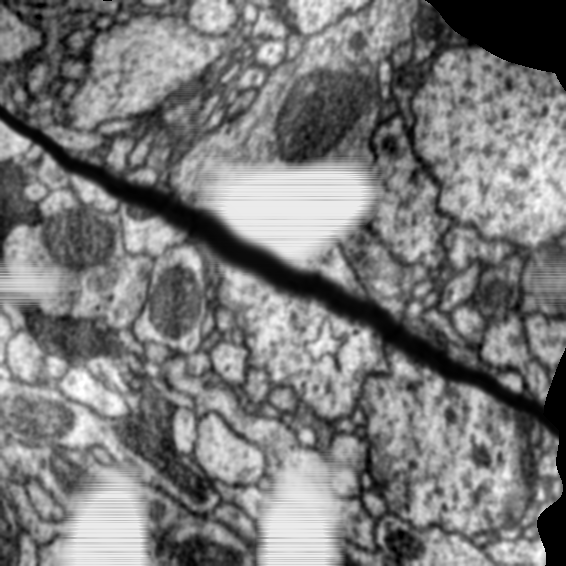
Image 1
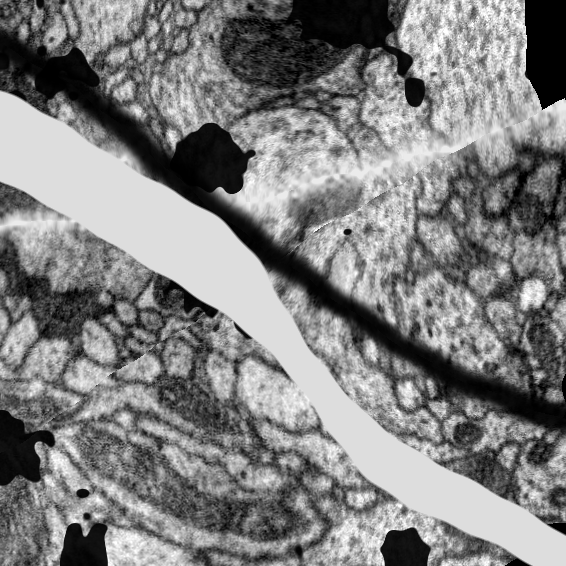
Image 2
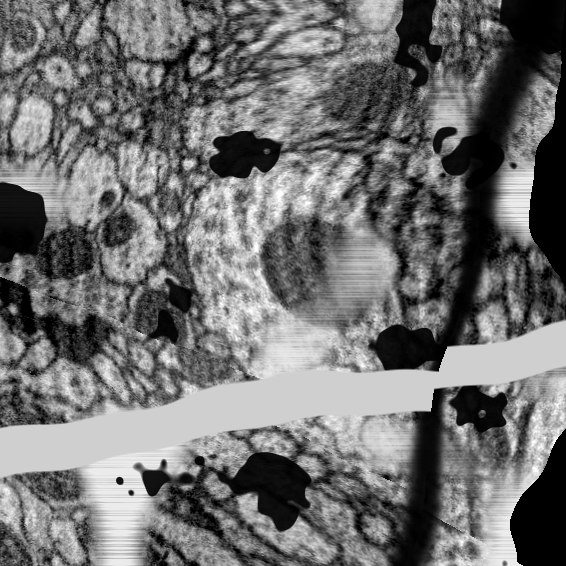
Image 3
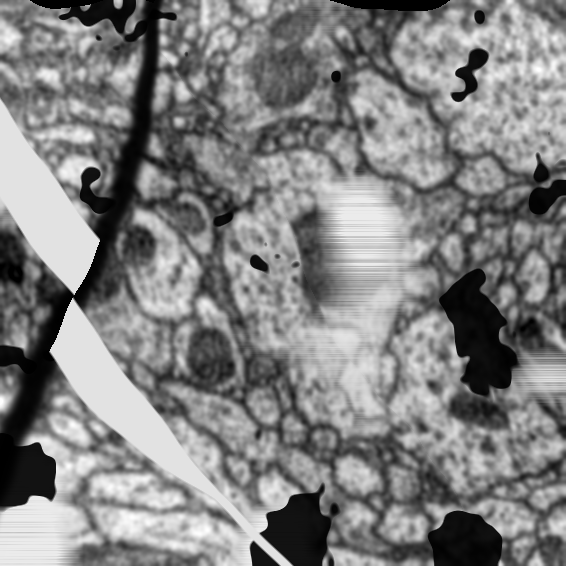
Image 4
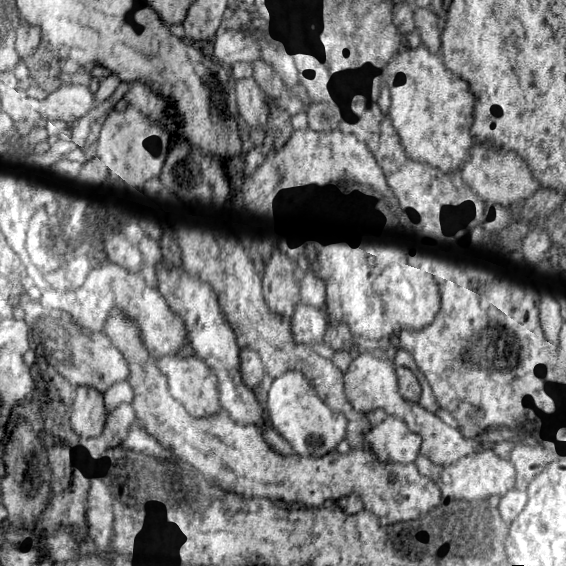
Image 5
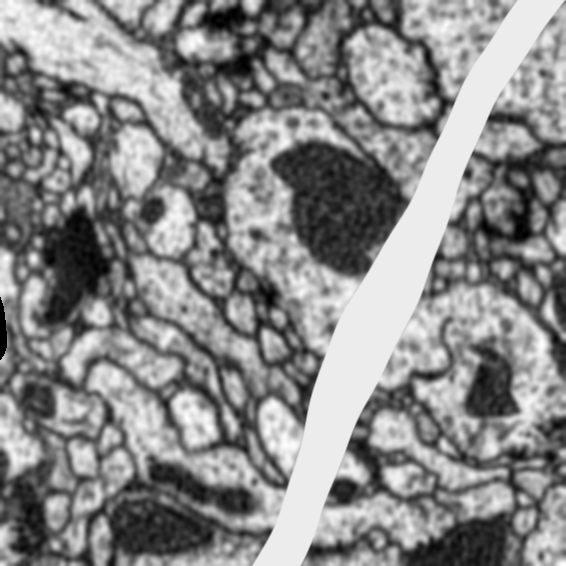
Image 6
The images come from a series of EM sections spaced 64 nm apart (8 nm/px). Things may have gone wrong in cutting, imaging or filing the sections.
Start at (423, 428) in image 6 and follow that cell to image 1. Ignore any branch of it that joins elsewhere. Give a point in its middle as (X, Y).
(346, 450)

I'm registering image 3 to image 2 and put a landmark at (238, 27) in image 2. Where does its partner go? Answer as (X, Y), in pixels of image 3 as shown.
(362, 72)

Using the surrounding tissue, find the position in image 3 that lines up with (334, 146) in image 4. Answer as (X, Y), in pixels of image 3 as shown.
(379, 154)

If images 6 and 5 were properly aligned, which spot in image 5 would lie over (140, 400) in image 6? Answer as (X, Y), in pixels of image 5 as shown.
(149, 358)

